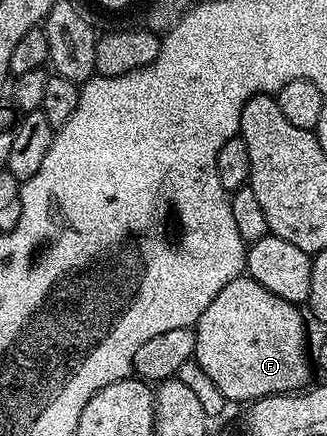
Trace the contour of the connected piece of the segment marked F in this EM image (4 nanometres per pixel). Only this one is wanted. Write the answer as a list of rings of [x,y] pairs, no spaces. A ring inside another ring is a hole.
[[[245,274],[238,276],[227,286],[223,286],[219,294],[215,294],[211,306],[203,310],[195,325],[195,359],[210,376],[211,382],[219,386],[226,401],[252,402],[284,392],[292,394],[310,383],[311,352],[310,349],[309,352],[305,349],[305,320],[301,317],[301,311],[298,305],[271,294],[271,290],[263,290],[259,282],[250,280]]]

